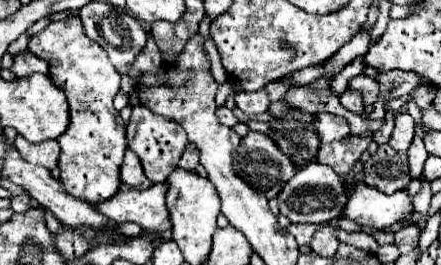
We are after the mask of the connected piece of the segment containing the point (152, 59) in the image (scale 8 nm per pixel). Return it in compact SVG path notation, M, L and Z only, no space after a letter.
M147 34L147 44L137 54L137 58L133 62L133 68L139 70L139 72L157 72L157 70L161 70L161 66L163 66L161 52L157 50L157 44L153 42L153 36Z

